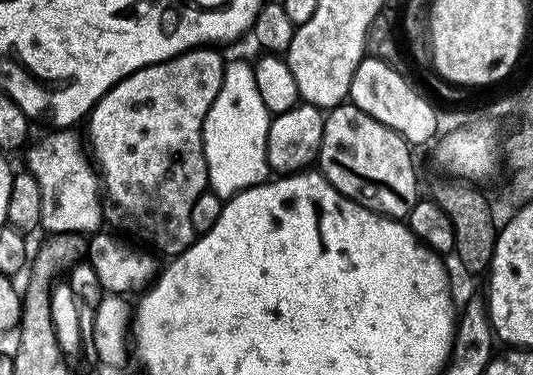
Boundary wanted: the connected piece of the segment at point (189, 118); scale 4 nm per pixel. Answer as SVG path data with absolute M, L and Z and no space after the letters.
M197 47L162 63L142 67L110 87L86 118L87 144L89 141L93 151L100 153L98 176L102 182L107 224L121 234L131 235L157 254L175 255L186 251L186 247L193 245L198 236L194 223L190 223L190 211L198 195L208 189L204 120L218 91L222 91L226 57L220 53L223 52L216 47Z

